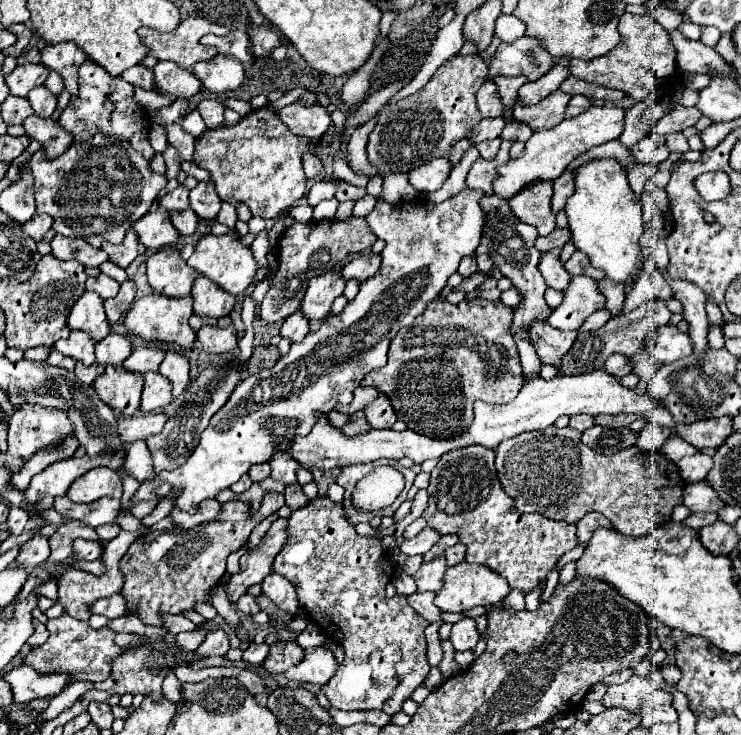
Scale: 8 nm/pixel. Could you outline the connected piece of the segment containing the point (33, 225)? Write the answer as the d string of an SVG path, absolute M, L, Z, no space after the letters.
M34 215L30 221L26 221L22 225L24 233L30 235L34 241L40 241L50 227L52 227L52 217L48 217L48 215Z

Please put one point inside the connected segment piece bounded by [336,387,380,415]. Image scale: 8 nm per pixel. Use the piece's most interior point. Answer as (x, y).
(363, 396)

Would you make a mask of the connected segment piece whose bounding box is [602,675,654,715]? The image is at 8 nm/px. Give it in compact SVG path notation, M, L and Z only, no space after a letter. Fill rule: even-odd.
M632 675L632 679L628 679L622 685L610 685L602 703L604 707L622 707L632 715L642 715L640 709L642 709L644 697L648 697L652 691L654 687L650 685L648 679Z

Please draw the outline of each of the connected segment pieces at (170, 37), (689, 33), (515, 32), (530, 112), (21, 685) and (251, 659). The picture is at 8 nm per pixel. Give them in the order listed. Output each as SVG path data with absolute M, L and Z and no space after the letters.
M190 17L170 33L160 33L150 27L140 27L138 35L140 35L140 41L154 53L156 59L174 61L176 65L190 69L198 61L210 61L212 57L216 57L214 49L206 49L198 41L202 37L198 27L204 23L206 23L206 29L208 25L216 25L202 17Z
M684 21L680 27L680 33L684 35L684 37L688 37L688 39L700 39L702 37L702 27L700 25L696 25L696 23L692 23L692 21Z
M500 15L496 19L496 29L494 29L494 35L504 41L504 43L512 43L516 41L518 37L524 35L524 21L520 21L518 17L514 15Z
M556 89L546 99L530 107L514 107L514 119L528 123L532 129L550 129L564 119L564 109L570 101L570 95Z
M28 665L14 667L2 679L10 685L16 703L28 703L30 699L36 699L36 697L58 695L64 689L64 685L68 683L66 673L42 675L42 673L36 673Z
M250 643L250 647L244 651L244 661L250 665L262 665L268 657L268 645L266 643Z

